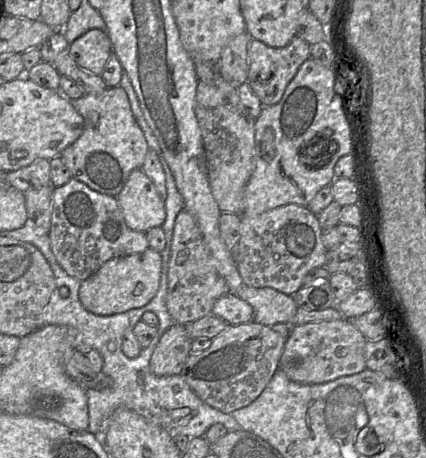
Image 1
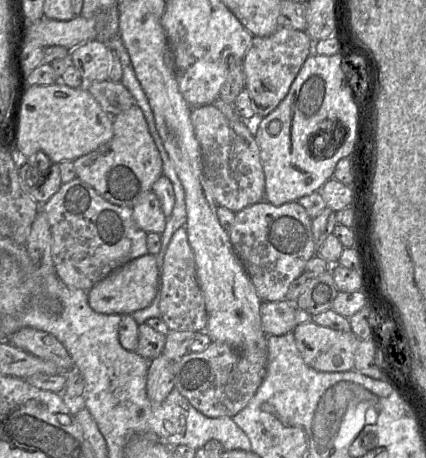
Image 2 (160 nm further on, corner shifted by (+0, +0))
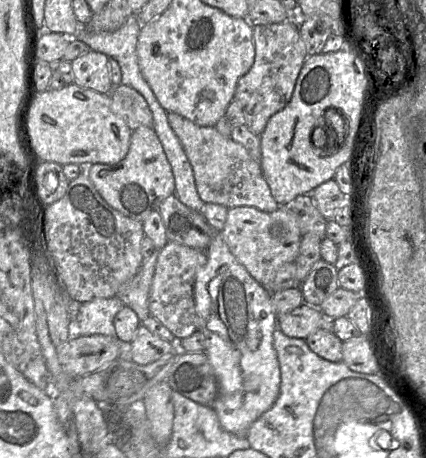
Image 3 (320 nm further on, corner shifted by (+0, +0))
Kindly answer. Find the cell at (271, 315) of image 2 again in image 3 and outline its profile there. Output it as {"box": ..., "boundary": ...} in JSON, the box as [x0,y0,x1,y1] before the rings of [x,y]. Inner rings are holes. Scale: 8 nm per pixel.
{"box":[277,303,323,339],"boundary":[[[303,303],[289,313],[277,317],[277,327],[288,337],[306,339],[321,326],[323,313]]]}

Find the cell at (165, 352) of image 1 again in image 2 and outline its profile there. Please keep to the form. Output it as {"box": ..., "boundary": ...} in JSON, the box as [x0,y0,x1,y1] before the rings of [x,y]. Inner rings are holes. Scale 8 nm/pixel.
{"box":[146,354,174,403],"boundary":[[[163,354],[149,361],[146,393],[152,403],[162,403],[174,388],[174,362]]]}

